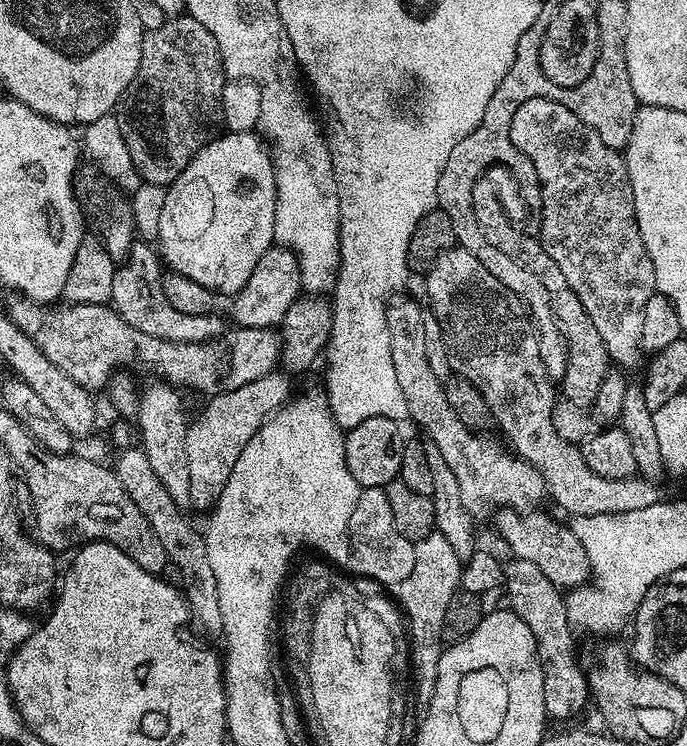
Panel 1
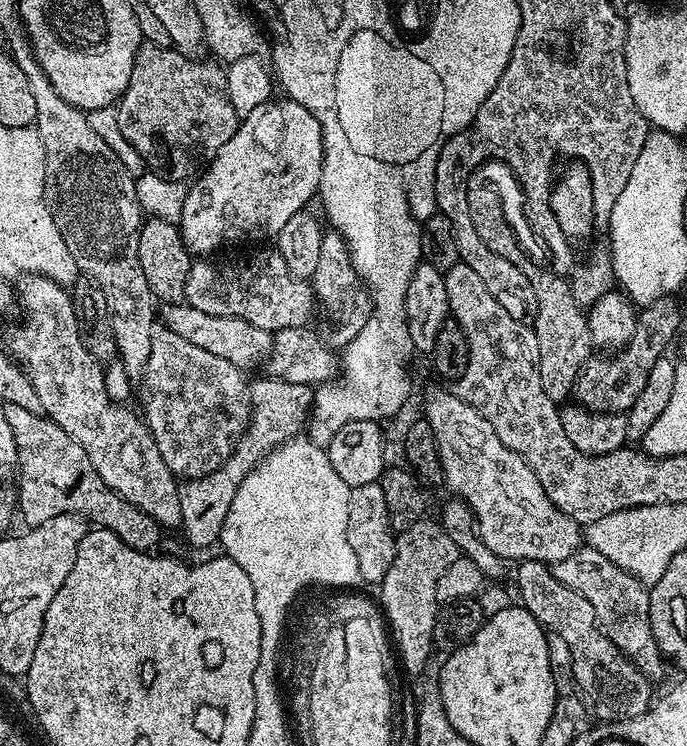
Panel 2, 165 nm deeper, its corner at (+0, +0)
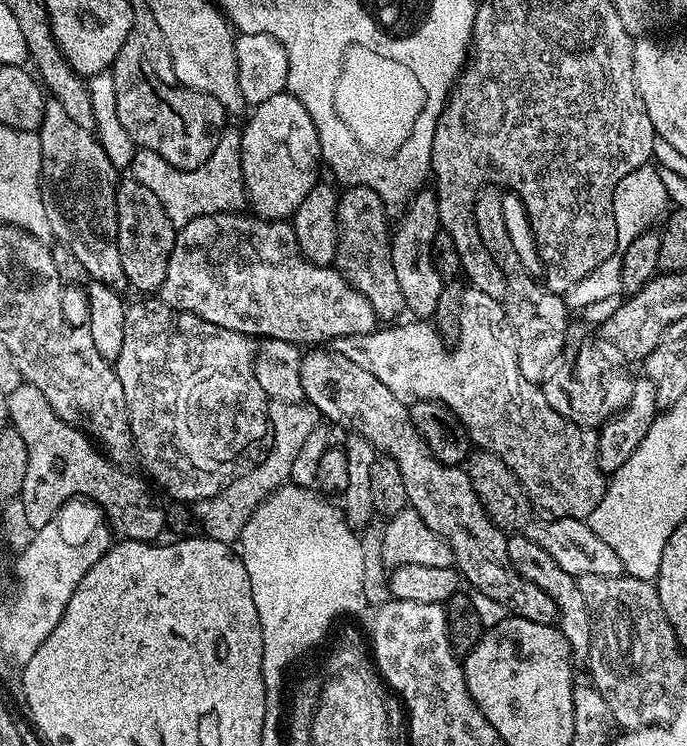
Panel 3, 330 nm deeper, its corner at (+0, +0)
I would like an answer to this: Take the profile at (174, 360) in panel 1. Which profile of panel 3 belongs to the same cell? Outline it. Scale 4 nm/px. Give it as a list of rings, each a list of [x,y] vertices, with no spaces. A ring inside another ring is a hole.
[[[316,346],[301,355],[300,377],[304,400],[313,404],[329,425],[341,424],[344,428],[352,428],[348,430],[370,441],[377,453],[394,458],[394,462],[398,462],[398,470],[402,470],[402,482],[406,485],[409,505],[420,515],[422,522],[430,526],[430,530],[434,530],[448,543],[455,567],[467,583],[468,580],[472,583],[471,587],[475,591],[494,598],[494,602],[502,602],[505,613],[521,616],[530,622],[555,625],[557,619],[554,600],[550,598],[550,594],[546,594],[546,590],[538,590],[534,582],[526,582],[526,578],[522,578],[522,574],[514,570],[508,557],[508,536],[488,517],[488,511],[482,506],[467,471],[454,464],[438,462],[438,458],[430,454],[430,446],[426,446],[422,434],[418,434],[410,418],[409,405],[392,393],[374,373],[358,366],[356,359],[345,353],[335,350],[327,352],[324,348],[327,347]]]

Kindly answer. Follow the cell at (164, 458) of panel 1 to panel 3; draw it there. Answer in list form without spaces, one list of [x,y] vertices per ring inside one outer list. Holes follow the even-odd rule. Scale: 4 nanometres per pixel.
[[[48,98],[44,102],[44,117],[39,130],[40,138],[40,193],[42,206],[46,206],[46,222],[50,222],[52,236],[64,244],[86,266],[95,283],[120,290],[125,287],[122,254],[118,254],[118,218],[116,217],[116,185],[118,169],[106,158],[99,140],[89,129],[78,126],[58,101]]]

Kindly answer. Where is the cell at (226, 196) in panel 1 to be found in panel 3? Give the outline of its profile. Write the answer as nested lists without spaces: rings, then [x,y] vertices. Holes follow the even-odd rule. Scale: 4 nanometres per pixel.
[[[287,90],[255,105],[252,117],[240,132],[240,165],[244,191],[251,211],[266,220],[282,220],[298,210],[302,198],[318,182],[322,169],[318,130],[306,114],[306,106]]]

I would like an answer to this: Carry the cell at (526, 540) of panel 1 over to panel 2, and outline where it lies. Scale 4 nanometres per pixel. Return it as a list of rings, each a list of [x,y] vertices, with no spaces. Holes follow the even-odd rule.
[[[582,546],[570,554],[570,558],[562,558],[562,562],[551,565],[554,578],[562,582],[562,586],[570,586],[570,590],[578,590],[590,606],[594,606],[596,622],[601,632],[618,646],[623,656],[631,660],[634,667],[649,681],[656,679],[664,672],[666,661],[658,650],[658,642],[654,642],[654,630],[650,626],[649,589],[636,576],[626,570],[614,566],[606,554],[598,554],[598,550]]]

